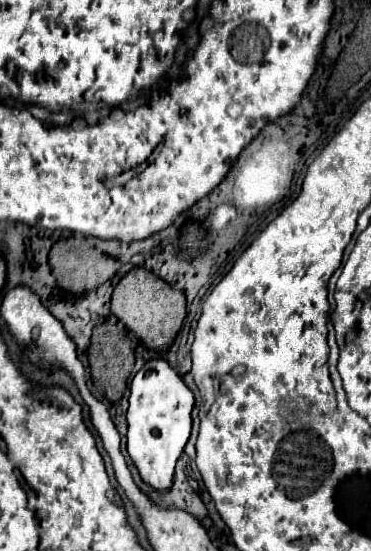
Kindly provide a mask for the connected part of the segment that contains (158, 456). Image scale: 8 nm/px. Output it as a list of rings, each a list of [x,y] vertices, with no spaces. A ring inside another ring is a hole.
[[[150,360],[134,376],[130,386],[128,408],[128,444],[126,450],[140,472],[144,484],[156,492],[168,492],[174,480],[174,466],[184,454],[184,446],[190,438],[190,412],[194,396],[178,376],[178,372],[166,360]]]

